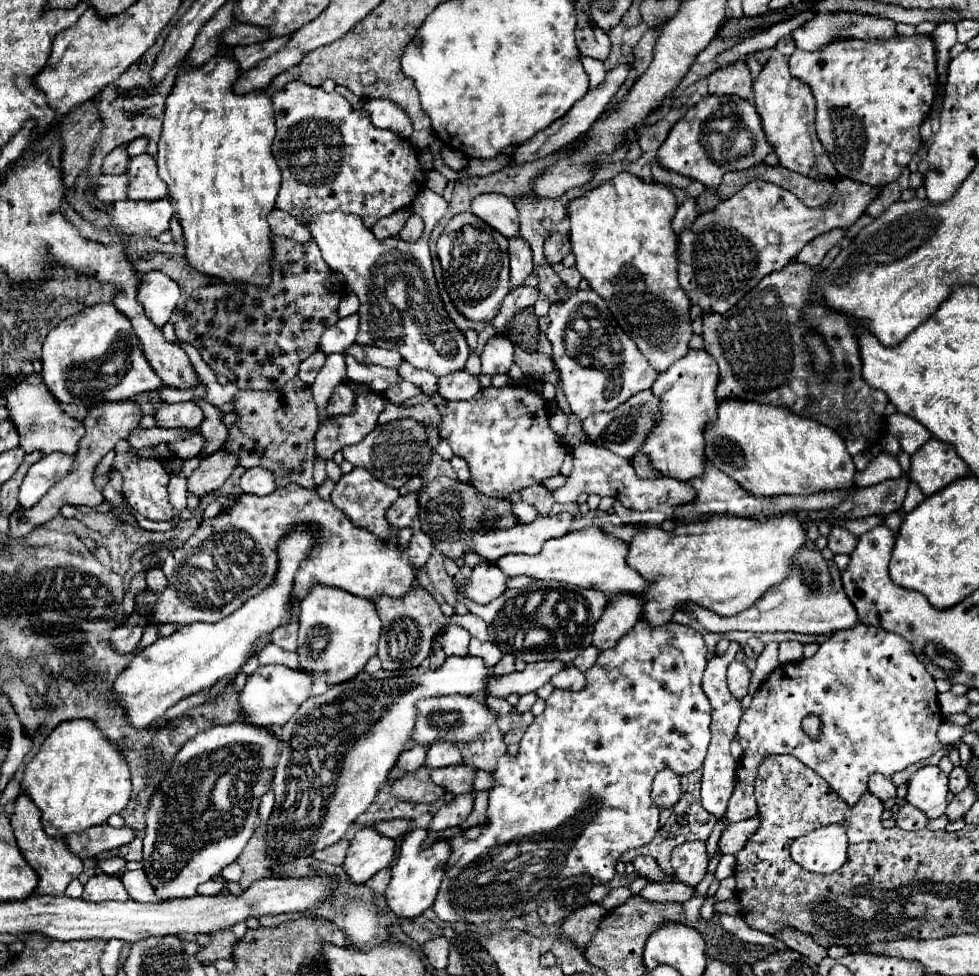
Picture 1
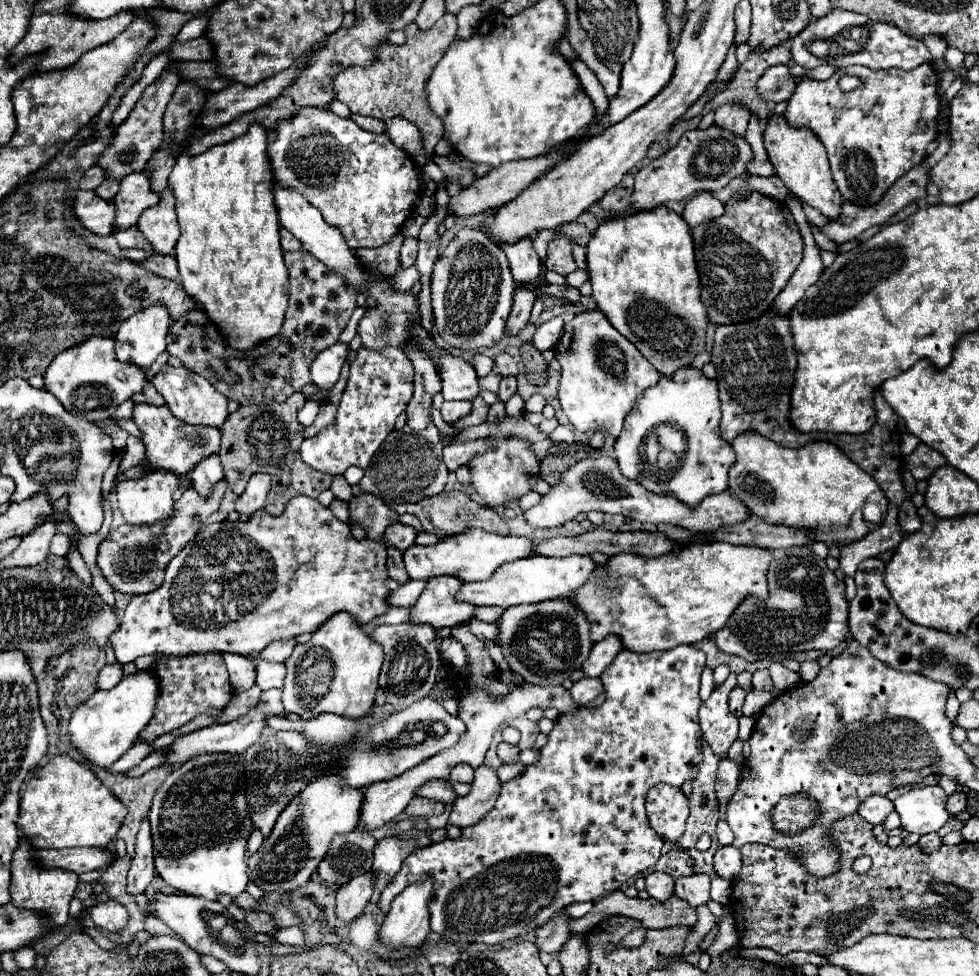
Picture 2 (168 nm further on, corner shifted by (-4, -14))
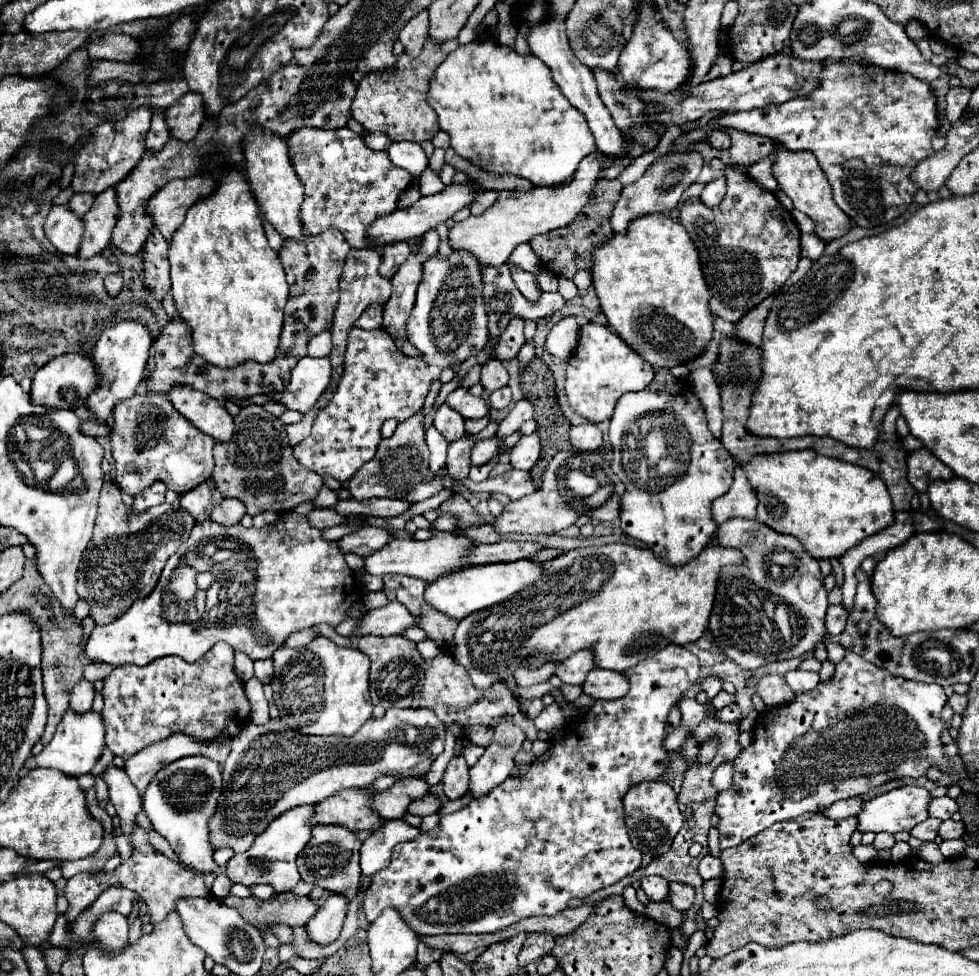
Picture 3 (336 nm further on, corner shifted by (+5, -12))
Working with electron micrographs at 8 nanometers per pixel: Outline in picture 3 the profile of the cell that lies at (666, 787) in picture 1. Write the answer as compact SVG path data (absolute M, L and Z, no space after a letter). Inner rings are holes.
M643 782L633 786L625 794L625 824L629 830L629 838L637 850L653 856L665 854L675 834L683 826L681 810L677 806L677 796L673 788L667 782Z

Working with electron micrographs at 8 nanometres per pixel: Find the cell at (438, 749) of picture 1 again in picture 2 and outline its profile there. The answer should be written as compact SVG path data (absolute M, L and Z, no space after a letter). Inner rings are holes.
M460 764L460 766L454 766L452 772L450 772L450 778L456 780L456 782L464 782L464 784L470 784L474 780L472 776L472 768L466 766L466 764Z

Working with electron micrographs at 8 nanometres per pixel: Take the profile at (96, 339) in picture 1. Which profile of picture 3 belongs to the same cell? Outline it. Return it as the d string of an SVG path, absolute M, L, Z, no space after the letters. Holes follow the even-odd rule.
M83 352L61 354L59 358L53 358L49 364L41 366L35 372L31 398L35 404L47 406L47 408L81 408L85 406L91 390L99 386L99 382L101 382L101 372L97 370L89 354L83 354Z

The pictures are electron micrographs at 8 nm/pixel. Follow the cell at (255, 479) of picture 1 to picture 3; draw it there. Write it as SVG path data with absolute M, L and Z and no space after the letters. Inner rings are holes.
M223 498L213 510L211 510L211 520L225 524L225 526L233 526L237 524L243 516L245 516L245 504L237 502L235 498Z

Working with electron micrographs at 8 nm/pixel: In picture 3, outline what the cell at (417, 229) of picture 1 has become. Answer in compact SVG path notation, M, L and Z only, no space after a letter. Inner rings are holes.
M397 242L393 246L383 246L381 254L383 254L383 262L379 266L379 272L381 272L381 276L391 278L397 272L397 268L405 262L405 258L409 258L411 250L409 250L407 242Z

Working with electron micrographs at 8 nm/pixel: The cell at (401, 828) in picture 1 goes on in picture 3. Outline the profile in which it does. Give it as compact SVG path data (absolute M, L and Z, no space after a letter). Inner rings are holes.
M333 824L315 826L313 838L309 840L305 850L297 858L301 880L313 886L319 886L323 890L329 890L329 892L343 892L347 900L351 900L359 888L359 876L361 876L359 848L361 848L361 842L355 832L343 826L333 826Z

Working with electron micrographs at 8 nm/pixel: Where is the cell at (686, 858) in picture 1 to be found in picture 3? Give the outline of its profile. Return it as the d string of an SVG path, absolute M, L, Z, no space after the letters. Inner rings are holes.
M671 882L671 884L669 884L669 902L671 902L677 910L685 912L685 910L689 910L689 908L693 906L693 902L695 902L695 890L693 890L691 886L687 886L687 884Z

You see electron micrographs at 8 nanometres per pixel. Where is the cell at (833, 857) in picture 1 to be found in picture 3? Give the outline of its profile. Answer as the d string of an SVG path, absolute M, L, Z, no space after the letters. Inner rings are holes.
M845 650L843 660L835 664L831 680L819 682L817 688L809 692L795 694L789 704L759 714L751 746L733 762L733 786L717 796L715 812L719 816L721 848L739 846L777 822L797 818L805 812L821 812L825 806L831 806L831 802L863 796L889 780L921 778L929 768L949 772L951 758L945 754L941 742L941 734L947 730L941 720L945 702L943 686L891 676L859 654Z

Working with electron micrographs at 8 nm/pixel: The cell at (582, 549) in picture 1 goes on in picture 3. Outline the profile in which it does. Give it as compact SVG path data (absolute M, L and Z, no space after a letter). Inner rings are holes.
M517 560L517 562L499 562L499 564L481 564L481 566L471 566L463 568L457 574L449 574L445 578L439 578L437 582L427 584L425 588L425 600L431 604L435 610L451 616L451 618L465 618L473 612L487 610L495 604L501 604L529 586L535 586L535 582L545 574L543 562L535 560Z

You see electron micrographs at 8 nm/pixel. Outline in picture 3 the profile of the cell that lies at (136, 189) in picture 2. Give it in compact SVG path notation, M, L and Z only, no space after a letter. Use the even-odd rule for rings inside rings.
M115 188L101 192L95 198L91 210L83 216L85 236L79 248L79 256L83 258L95 256L109 246L113 226L117 224L117 214L119 214L119 206L117 206Z

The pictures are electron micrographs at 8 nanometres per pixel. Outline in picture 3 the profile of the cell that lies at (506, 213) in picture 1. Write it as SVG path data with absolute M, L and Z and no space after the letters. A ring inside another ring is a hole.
M507 264L511 274L513 274L513 282L517 284L517 288L521 290L521 294L529 300L537 300L541 290L539 290L539 284L535 280L535 274L529 274L525 270L521 270L519 266L513 266L513 264Z

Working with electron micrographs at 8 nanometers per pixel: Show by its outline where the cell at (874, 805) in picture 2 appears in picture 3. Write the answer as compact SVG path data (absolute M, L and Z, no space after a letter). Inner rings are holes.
M847 798L847 800L841 800L841 802L835 802L833 806L825 808L823 814L833 818L833 820L841 820L841 818L847 818L847 816L855 816L857 810L861 810L861 802L863 798Z

